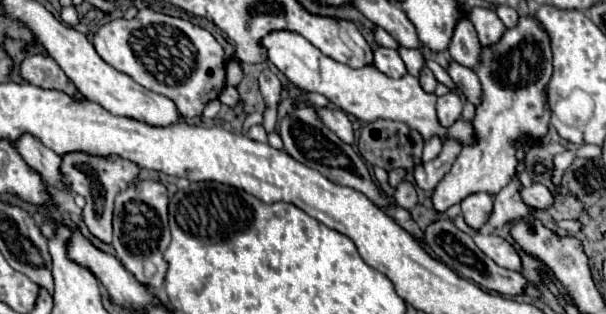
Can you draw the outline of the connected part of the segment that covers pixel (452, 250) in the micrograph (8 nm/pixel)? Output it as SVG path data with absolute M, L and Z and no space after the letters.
M443 218L443 220L435 220L429 224L427 232L425 232L425 240L427 244L431 246L431 250L435 252L435 256L445 262L451 270L455 270L461 278L467 278L471 282L475 282L477 286L485 288L485 290L491 290L491 292L497 292L501 296L519 296L527 290L527 280L523 278L521 272L513 272L513 270L507 270L507 268L501 268L497 266L487 254L483 254L473 238L465 232L461 232L459 228L455 228L455 224L449 220L449 218Z

